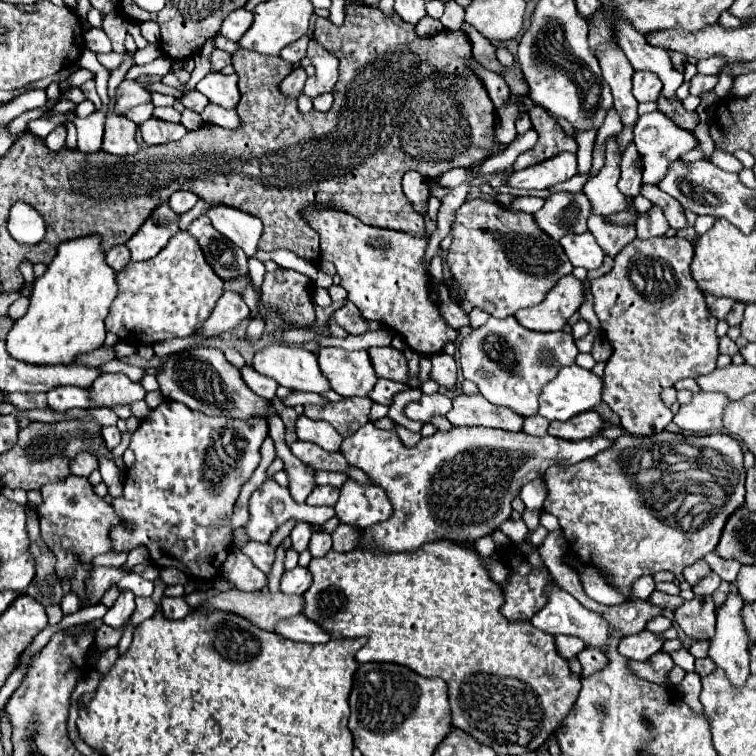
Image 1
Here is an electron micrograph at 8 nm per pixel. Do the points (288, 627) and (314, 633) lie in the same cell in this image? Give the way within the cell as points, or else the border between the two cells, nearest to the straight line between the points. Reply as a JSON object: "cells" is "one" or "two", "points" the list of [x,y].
{"cells":"one","points":[[312,630]]}

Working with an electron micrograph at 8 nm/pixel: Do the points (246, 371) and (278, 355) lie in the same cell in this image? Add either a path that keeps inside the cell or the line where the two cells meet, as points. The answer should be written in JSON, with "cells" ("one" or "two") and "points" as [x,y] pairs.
{"cells":"two","points":[[252,366],[259,374],[262,374],[263,376],[268,376],[269,378],[272,378],[275,382],[278,382],[280,384],[280,387]]}

